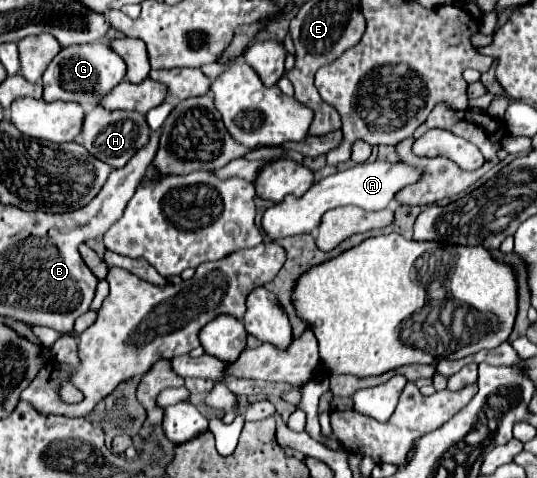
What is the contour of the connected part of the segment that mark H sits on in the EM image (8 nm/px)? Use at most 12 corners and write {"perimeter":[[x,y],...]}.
{"perimeter":[[87,111],[75,141],[123,167],[151,129],[137,111]]}

